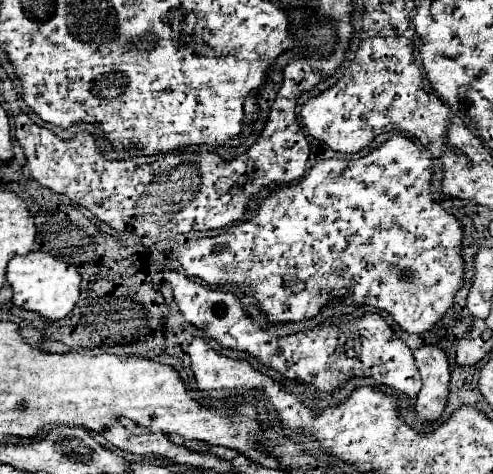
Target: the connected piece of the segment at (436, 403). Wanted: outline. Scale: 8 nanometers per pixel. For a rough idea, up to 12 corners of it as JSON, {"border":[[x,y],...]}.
{"border":[[421,346],[413,358],[423,380],[421,422],[441,418],[451,378],[447,354]]}

